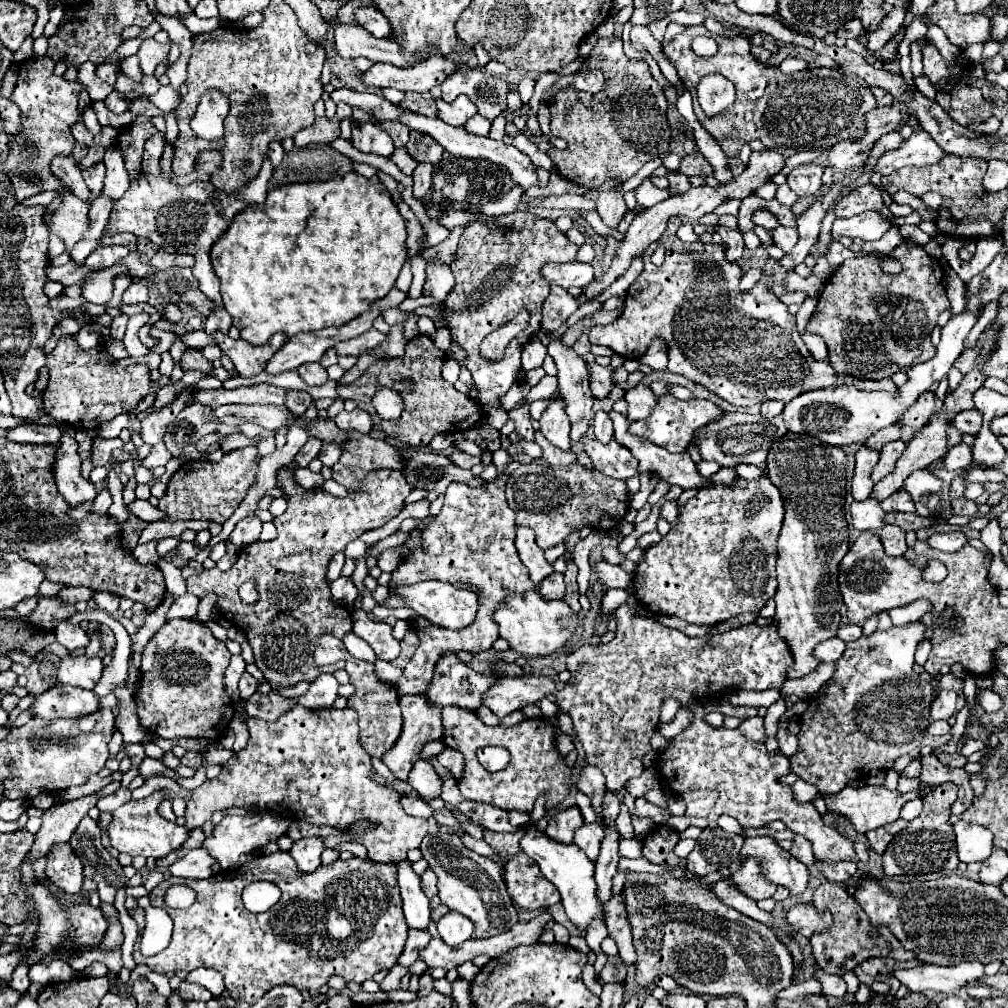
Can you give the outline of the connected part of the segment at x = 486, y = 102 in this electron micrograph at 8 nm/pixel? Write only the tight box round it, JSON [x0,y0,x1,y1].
[440,68,508,120]

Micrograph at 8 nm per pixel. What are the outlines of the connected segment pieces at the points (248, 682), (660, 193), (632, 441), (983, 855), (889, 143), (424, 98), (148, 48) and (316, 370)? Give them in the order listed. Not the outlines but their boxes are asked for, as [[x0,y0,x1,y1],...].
[[240,672,258,700],[634,178,668,208],[610,410,738,488],[956,822,992,862],[866,132,904,168],[400,92,438,118],[138,38,170,74],[298,362,328,386]]

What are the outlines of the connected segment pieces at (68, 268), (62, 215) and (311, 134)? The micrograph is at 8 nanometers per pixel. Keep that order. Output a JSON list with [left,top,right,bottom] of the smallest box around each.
[[46,262,94,286],[50,188,88,254],[294,116,340,146]]

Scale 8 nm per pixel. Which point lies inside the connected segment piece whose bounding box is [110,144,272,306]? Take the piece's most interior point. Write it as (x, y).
(191, 218)

